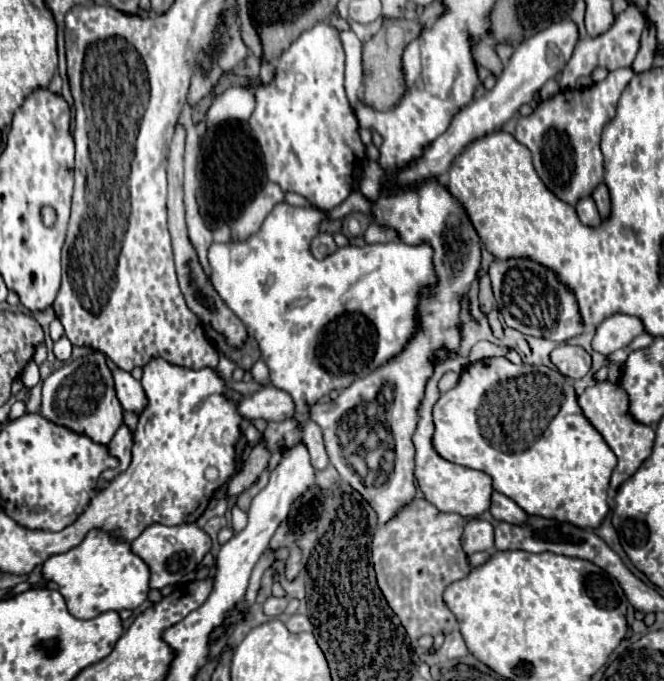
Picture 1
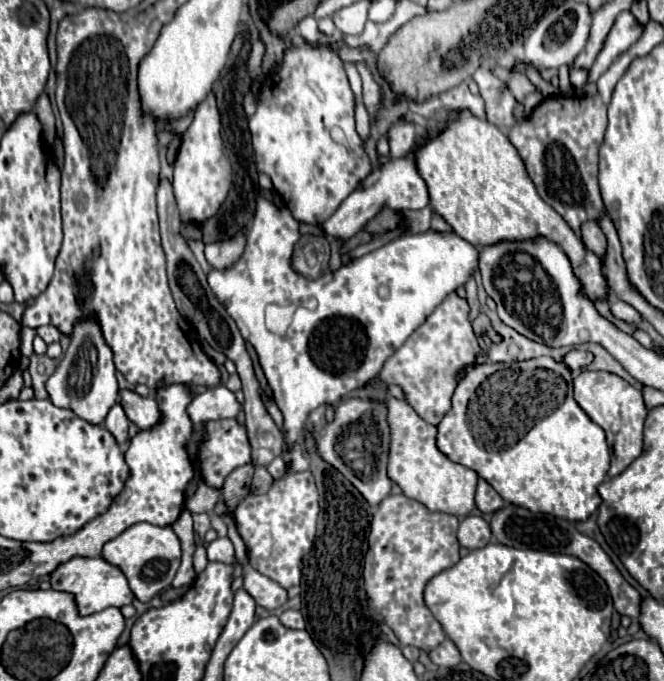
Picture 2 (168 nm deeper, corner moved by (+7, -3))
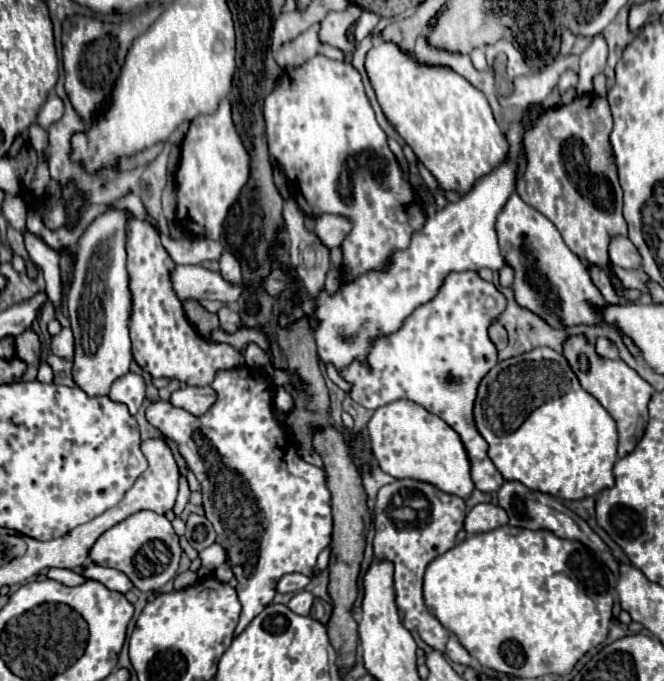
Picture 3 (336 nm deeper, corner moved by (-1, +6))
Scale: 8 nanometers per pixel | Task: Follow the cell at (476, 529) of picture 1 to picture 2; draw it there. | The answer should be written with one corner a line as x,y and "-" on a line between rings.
467,515
461,525
459,525
459,543
461,547
473,551
473,549
479,549
479,547
485,547
493,535
491,535
491,527
485,519
477,517
477,515

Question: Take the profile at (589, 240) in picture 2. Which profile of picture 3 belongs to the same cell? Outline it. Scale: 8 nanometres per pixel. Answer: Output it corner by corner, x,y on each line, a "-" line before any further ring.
613,236
609,242
609,260
613,266
621,268
639,268
641,258
635,246
627,236

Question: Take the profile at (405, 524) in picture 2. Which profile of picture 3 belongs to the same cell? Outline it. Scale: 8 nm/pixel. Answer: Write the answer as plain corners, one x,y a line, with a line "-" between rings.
395,480
383,486
375,502
375,538
373,554
379,562
393,564
393,590
401,622
409,632
417,632
425,644
443,652
449,630
431,614
423,600
423,574
431,560
451,550
457,542
457,532
465,520
465,500
445,494
431,484
417,480

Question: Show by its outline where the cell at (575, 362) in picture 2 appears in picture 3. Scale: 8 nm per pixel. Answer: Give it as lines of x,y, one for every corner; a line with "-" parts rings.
597,338
597,342
595,342
595,350
597,350
597,354
603,356
603,358
619,358
615,344
609,342
607,338

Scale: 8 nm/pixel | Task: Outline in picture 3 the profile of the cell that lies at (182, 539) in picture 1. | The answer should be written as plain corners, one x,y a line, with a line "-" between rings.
141,510
115,524
111,530
103,532
91,548
89,558
99,566
109,566
125,572
135,588
143,592
159,592
169,580
177,576
181,554
183,550
179,546
179,536
175,534
171,522
161,514

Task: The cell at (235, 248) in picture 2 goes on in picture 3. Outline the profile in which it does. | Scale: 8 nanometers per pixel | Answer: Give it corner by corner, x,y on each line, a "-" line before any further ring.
223,250
219,264
221,264
223,278
227,278
229,282
239,282
239,278
241,278
241,266
239,266
239,260
229,250

